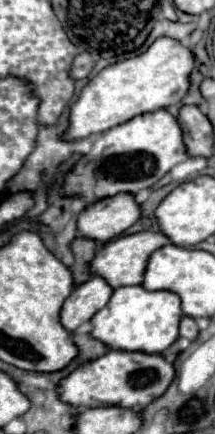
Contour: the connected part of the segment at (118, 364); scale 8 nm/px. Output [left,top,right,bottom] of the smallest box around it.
[61,351,175,407]

